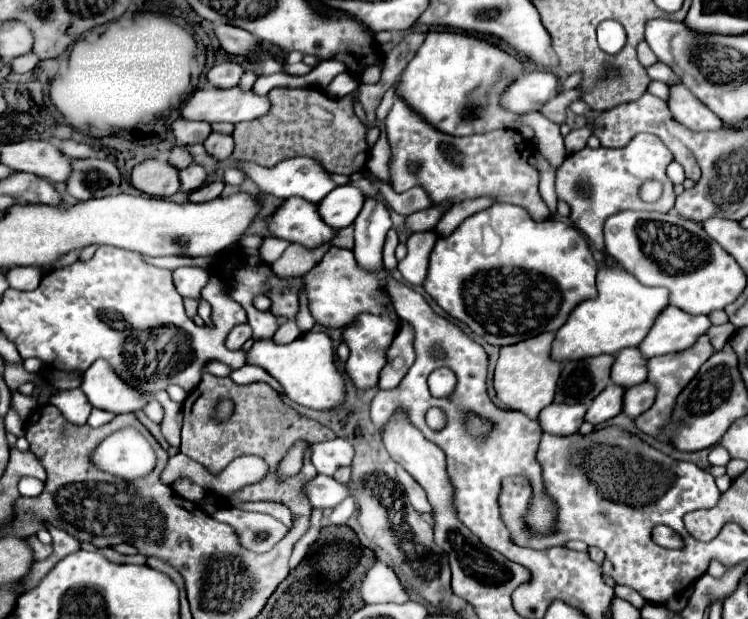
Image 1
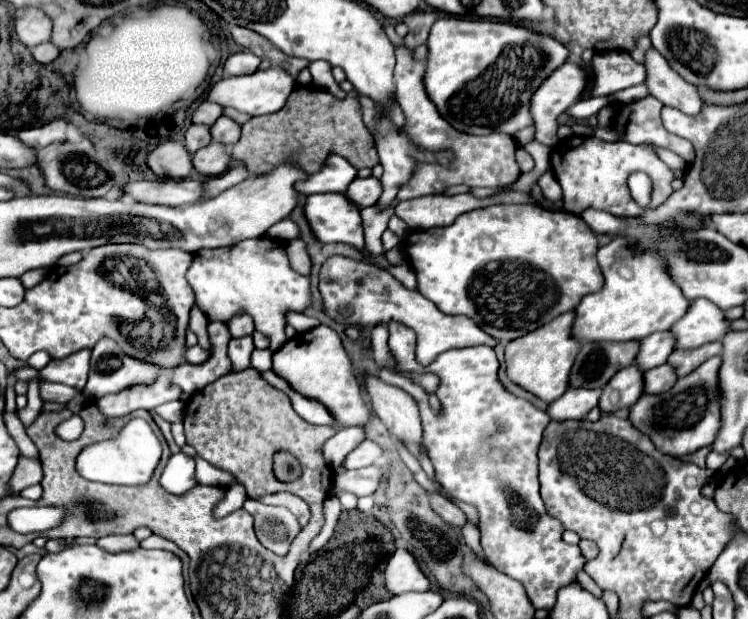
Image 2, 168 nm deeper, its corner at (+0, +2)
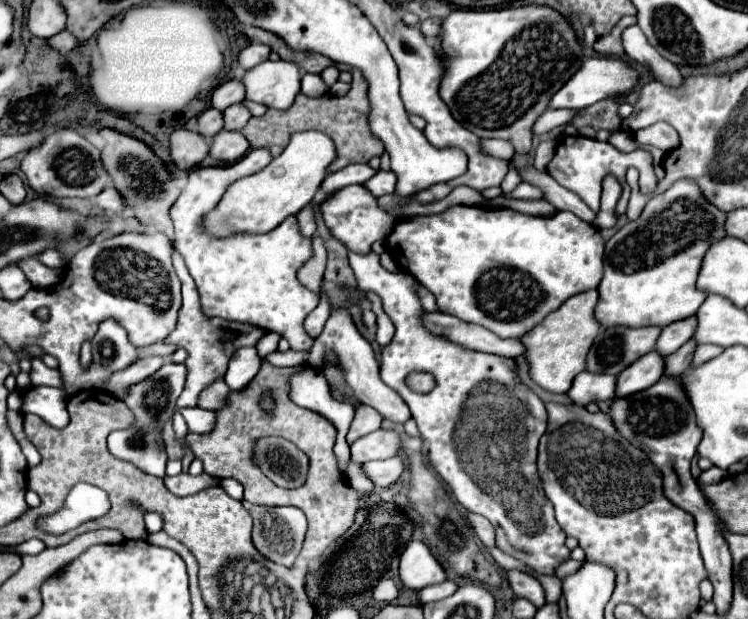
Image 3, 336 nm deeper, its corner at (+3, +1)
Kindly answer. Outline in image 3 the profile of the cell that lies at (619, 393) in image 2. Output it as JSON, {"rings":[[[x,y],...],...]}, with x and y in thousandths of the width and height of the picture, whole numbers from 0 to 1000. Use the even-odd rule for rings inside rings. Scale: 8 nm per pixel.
{"rings":[[[876,564],[868,574],[860,574],[852,580],[852,586],[841,590],[825,616],[825,641],[846,638],[857,628],[865,628],[876,622],[889,603],[889,577]]]}

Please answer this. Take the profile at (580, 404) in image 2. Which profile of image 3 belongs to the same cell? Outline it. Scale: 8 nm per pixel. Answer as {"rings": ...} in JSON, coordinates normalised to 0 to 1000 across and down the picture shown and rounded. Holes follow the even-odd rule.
{"rings":[[[779,599],[769,609],[766,625],[761,628],[761,641],[771,654],[785,654],[790,648],[814,648],[822,641],[825,609],[822,606],[793,606]]]}

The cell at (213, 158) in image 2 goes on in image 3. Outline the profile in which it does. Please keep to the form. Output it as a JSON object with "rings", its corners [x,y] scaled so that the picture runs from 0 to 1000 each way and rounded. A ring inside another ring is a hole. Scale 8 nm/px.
{"rings":[[[293,212],[282,228],[279,250],[295,263],[309,263],[322,257],[333,244],[333,228],[322,212]]]}

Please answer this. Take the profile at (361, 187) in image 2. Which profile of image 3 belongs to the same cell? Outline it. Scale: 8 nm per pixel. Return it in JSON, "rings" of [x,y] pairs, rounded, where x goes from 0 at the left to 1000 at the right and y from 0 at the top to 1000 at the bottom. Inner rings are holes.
{"rings":[[[507,276],[499,289],[493,289],[488,296],[488,302],[501,315],[501,318],[509,318],[509,315],[520,315],[520,312],[528,312],[528,296],[531,296],[531,283],[525,276]]]}

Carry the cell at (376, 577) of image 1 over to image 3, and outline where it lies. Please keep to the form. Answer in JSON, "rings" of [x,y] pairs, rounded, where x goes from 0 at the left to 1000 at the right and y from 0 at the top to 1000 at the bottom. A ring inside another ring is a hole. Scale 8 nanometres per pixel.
{"rings":[[[549,874],[536,897],[533,932],[547,952],[566,952],[595,939],[598,926],[566,874]]]}

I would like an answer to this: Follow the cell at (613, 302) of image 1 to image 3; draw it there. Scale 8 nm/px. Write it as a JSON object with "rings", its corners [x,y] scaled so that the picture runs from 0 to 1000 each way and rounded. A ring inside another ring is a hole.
{"rings":[[[913,289],[900,296],[889,312],[873,315],[852,357],[841,357],[830,367],[809,396],[809,444],[801,457],[801,486],[798,486],[798,515],[806,528],[838,525],[838,528],[865,528],[865,525],[894,525],[905,515],[918,515],[929,509],[937,489],[945,483],[945,473],[932,467],[929,454],[937,435],[943,405],[959,389],[972,383],[969,376],[969,344],[953,334],[937,315],[937,305],[926,289]]]}

